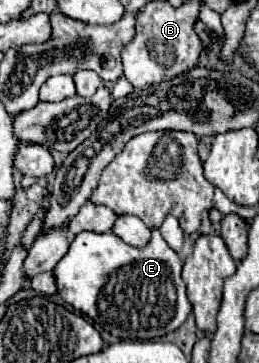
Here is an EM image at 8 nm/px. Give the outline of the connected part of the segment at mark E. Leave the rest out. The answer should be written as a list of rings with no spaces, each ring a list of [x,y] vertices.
[[[152,230],[152,240],[144,248],[132,248],[122,242],[116,234],[94,234],[80,232],[72,242],[68,254],[56,264],[54,276],[58,284],[58,294],[64,302],[68,302],[74,310],[90,316],[98,326],[108,330],[112,336],[130,338],[130,340],[152,340],[160,338],[168,332],[180,328],[188,314],[192,312],[192,304],[186,298],[186,286],[180,278],[182,262],[178,254],[168,248],[158,230]]]

